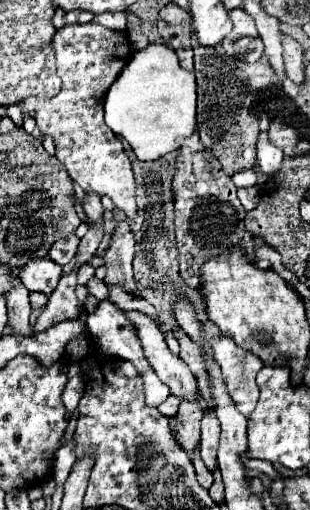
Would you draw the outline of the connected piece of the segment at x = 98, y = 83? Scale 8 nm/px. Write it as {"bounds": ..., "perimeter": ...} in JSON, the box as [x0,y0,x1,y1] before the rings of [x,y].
{"bounds":[36,23,136,219],"perimeter":[[[96,23],[86,25],[66,25],[54,35],[54,51],[58,55],[60,65],[60,79],[62,79],[62,91],[54,97],[44,101],[36,111],[36,123],[44,135],[52,135],[56,141],[56,159],[66,167],[68,175],[74,183],[78,183],[84,191],[94,191],[98,195],[108,195],[118,209],[126,213],[128,219],[136,217],[136,183],[134,173],[130,167],[130,159],[124,153],[122,141],[106,127],[104,123],[104,95],[108,87],[114,83],[114,79],[120,75],[128,59],[132,57],[130,41],[126,33],[118,33],[112,29],[106,29]]]}

